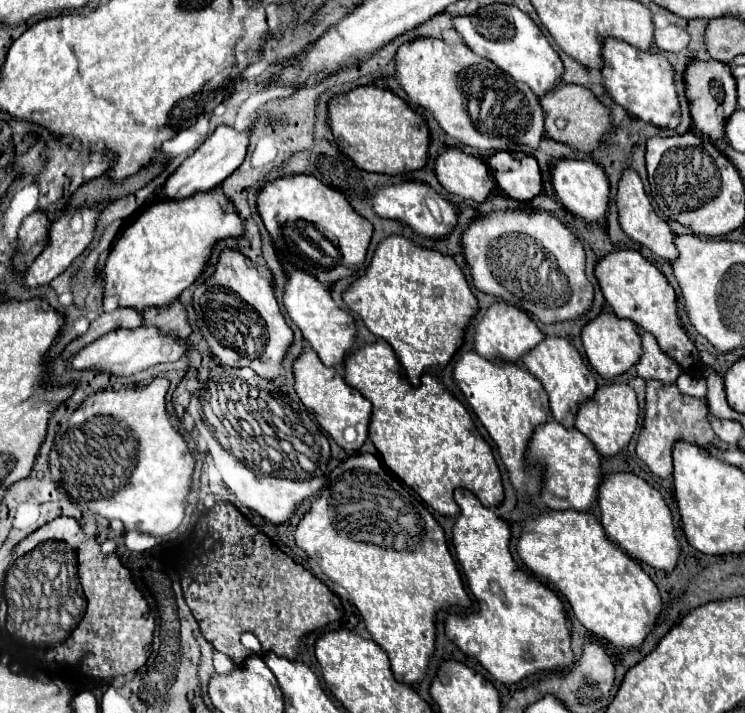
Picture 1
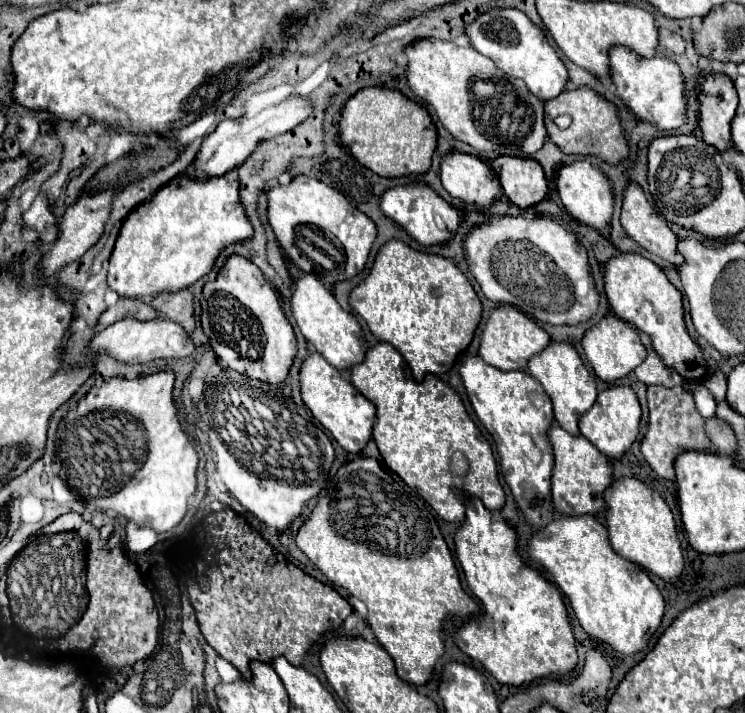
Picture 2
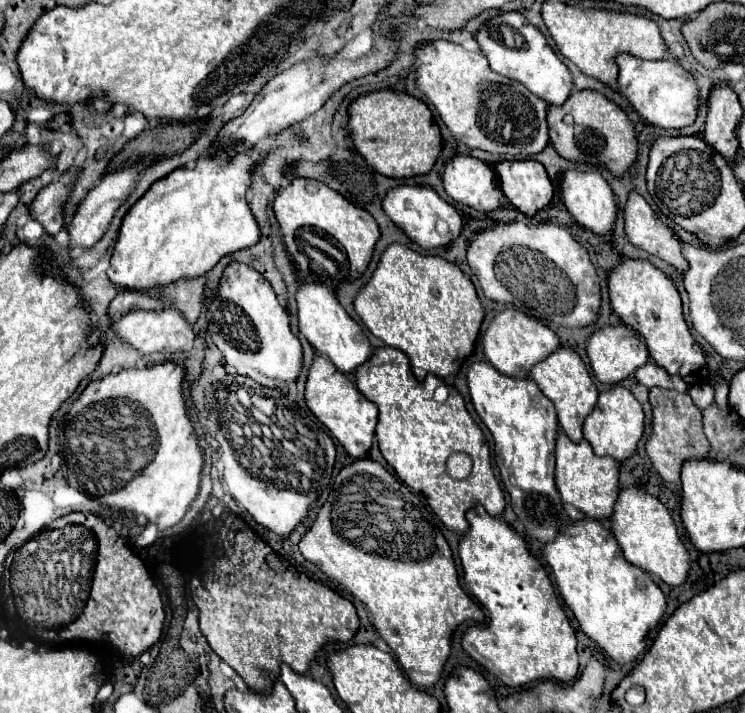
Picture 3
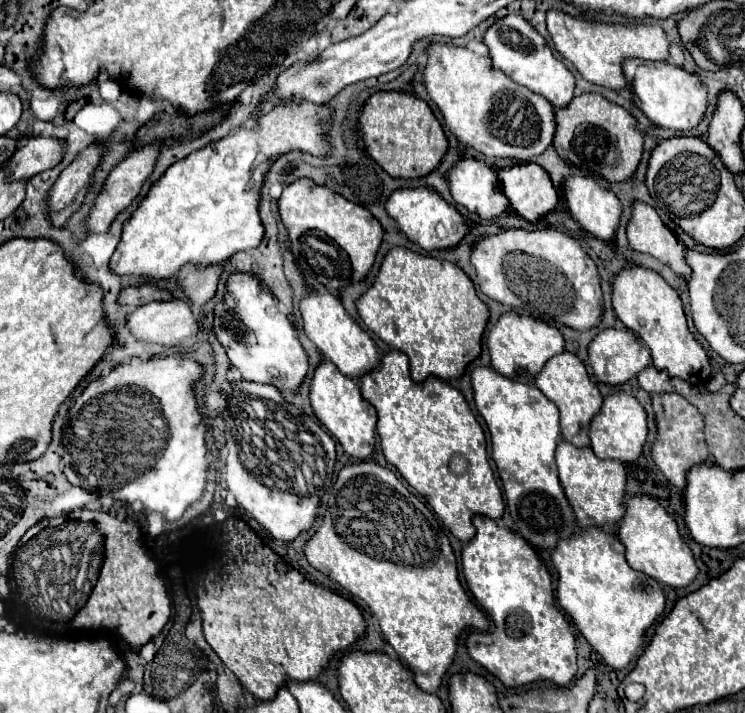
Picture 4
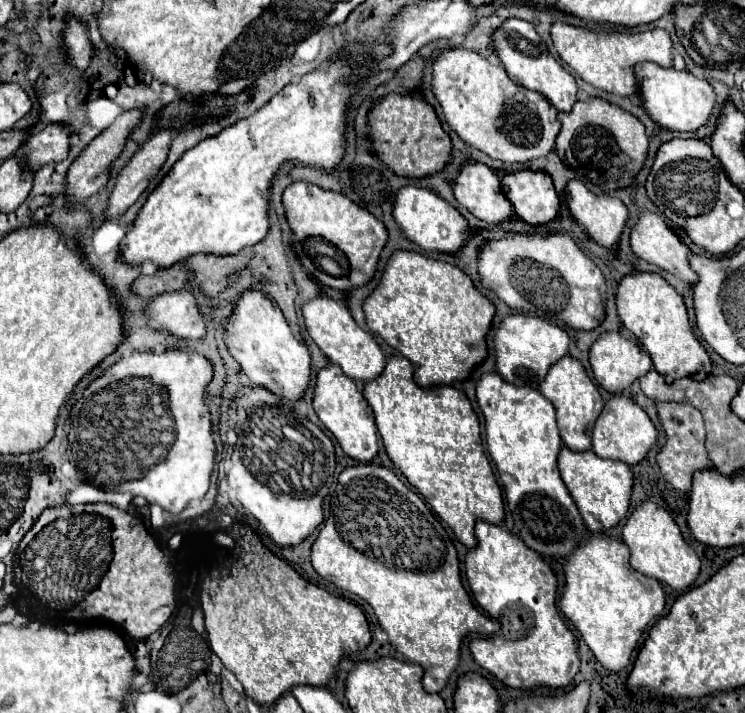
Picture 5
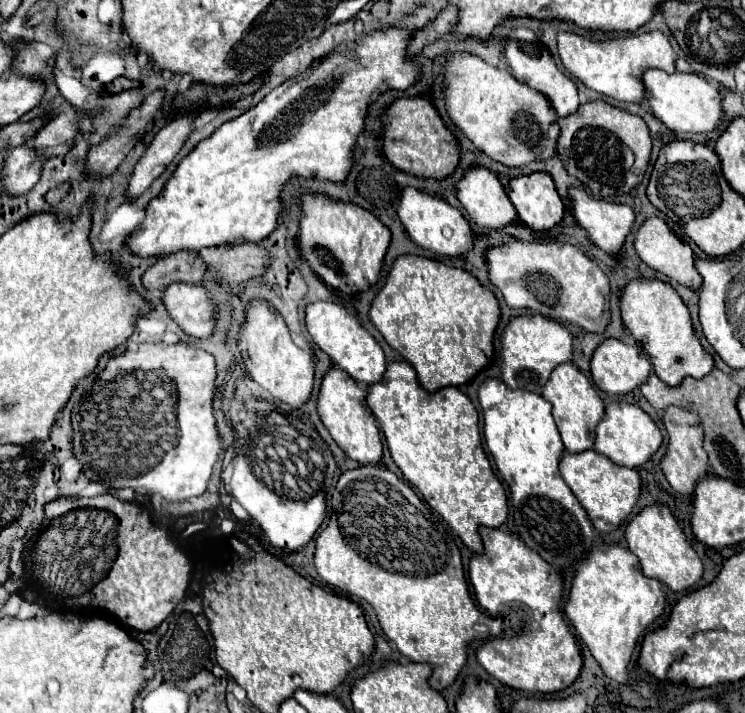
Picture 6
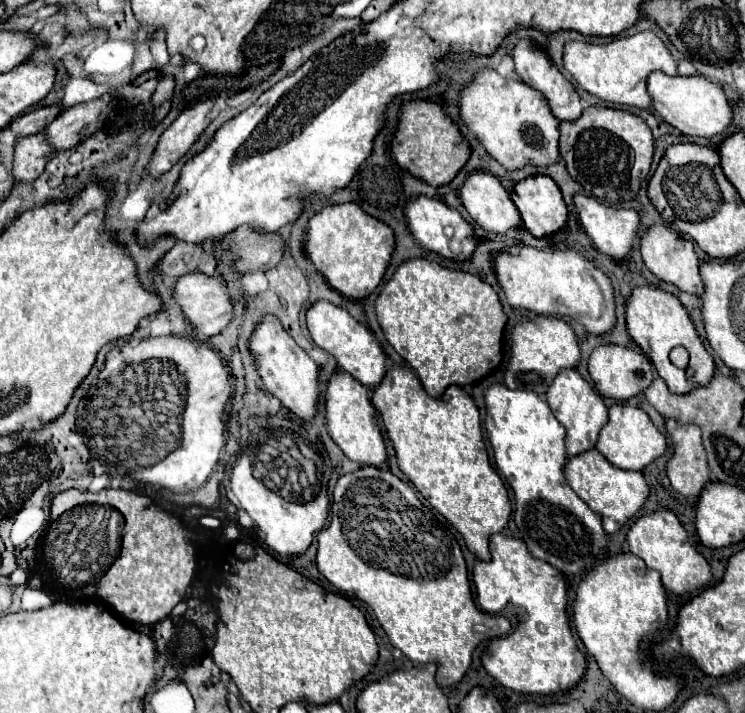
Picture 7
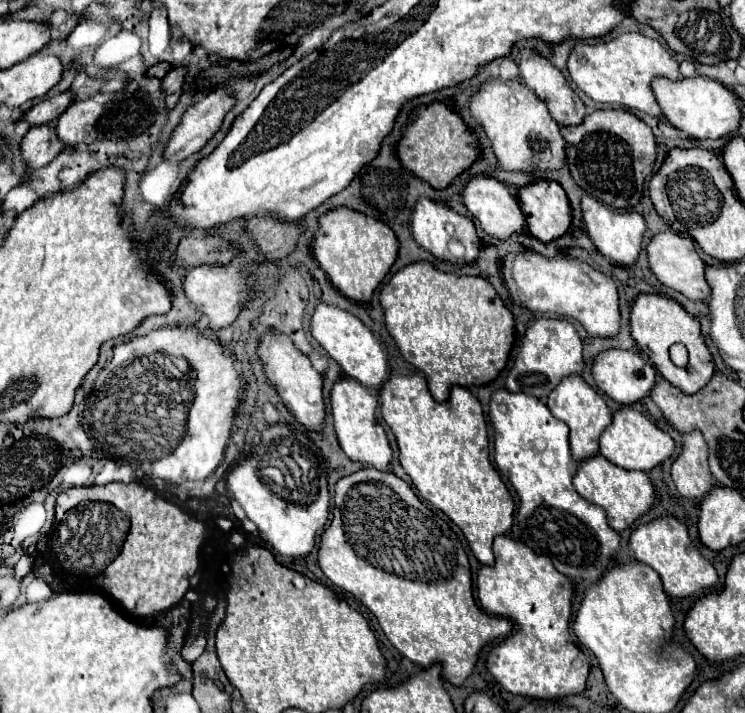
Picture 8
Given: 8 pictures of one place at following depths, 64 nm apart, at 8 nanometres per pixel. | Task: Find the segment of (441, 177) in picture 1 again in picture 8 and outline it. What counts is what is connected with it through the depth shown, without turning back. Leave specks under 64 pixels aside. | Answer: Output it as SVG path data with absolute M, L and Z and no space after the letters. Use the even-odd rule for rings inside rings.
M474 176L464 192L462 192L462 200L468 208L468 212L480 222L482 230L494 238L500 238L500 240L506 240L510 234L514 232L520 232L522 226L524 226L524 214L518 206L518 200L516 196L512 196L512 192L508 190L506 184L498 182L496 178L492 176Z

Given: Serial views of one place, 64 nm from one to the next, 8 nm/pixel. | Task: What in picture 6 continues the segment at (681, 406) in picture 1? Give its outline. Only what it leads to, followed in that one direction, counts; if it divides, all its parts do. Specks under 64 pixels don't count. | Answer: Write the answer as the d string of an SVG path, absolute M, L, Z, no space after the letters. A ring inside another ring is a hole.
M668 406L664 410L664 418L662 418L666 432L668 432L668 448L666 448L666 456L662 458L660 466L662 472L666 476L666 480L670 482L670 486L680 492L680 494L692 494L694 492L694 484L708 474L708 456L702 448L702 440L704 440L704 428L700 422L700 416L692 410L686 408L676 408L676 406Z

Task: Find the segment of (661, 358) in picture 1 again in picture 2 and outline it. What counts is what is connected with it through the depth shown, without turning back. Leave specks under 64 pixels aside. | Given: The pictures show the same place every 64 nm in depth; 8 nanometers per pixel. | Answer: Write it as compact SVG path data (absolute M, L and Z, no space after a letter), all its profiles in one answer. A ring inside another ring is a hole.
M646 342L646 350L648 350L648 354L646 354L644 362L634 370L634 374L638 376L638 380L644 382L644 384L682 386L680 374L678 374L674 368L666 366L660 356L656 356L656 350L652 348L650 342Z

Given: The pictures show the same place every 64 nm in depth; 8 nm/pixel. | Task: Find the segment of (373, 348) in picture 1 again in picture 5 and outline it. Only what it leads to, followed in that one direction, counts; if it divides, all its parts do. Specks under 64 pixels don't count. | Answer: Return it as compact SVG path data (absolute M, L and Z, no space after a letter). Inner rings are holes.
M390 356L384 372L378 378L364 384L364 390L362 390L364 398L374 410L376 426L382 436L388 458L406 476L406 480L422 494L422 498L434 508L434 512L454 530L456 538L464 546L472 548L476 544L474 524L478 518L490 524L498 524L504 518L502 490L484 454L478 418L464 392L446 384L422 388L414 382L412 372L414 372L414 366L410 364L410 360L406 360L404 356Z

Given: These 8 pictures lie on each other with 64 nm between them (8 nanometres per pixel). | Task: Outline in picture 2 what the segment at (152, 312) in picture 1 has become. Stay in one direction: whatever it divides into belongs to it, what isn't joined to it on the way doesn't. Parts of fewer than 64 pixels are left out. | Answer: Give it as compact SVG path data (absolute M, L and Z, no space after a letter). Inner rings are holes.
M188 290L168 296L156 296L156 300L152 300L150 306L158 312L158 318L180 324L188 334L194 332L194 304L192 294Z

